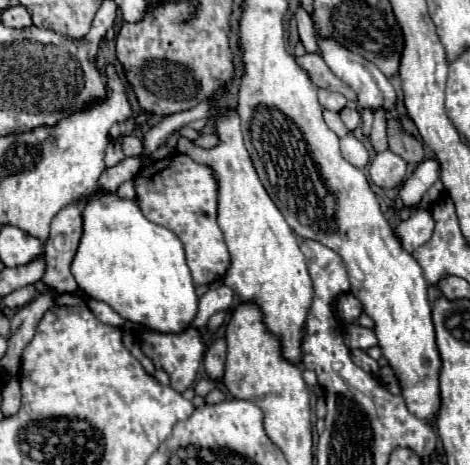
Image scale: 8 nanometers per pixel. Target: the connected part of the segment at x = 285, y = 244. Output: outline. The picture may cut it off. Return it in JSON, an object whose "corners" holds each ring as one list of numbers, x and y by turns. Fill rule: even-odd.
{"corners":[[225,107,219,113,233,113,233,119,229,117,219,119,217,147,213,149,179,147,179,151,189,155,195,163,211,167,213,177,217,181,217,193,219,193,217,221,231,253,231,267,223,277,225,285,229,285,239,295,241,301,259,303,265,315,265,325,269,327,271,333,281,337,283,355,289,361,299,363,297,359,301,355,303,323,313,297,313,287,307,275,305,259,299,249,299,241,295,233,291,231,285,217,275,207,275,203,271,201,263,183,257,177,251,157,247,155,247,149,243,145,237,111]]}

